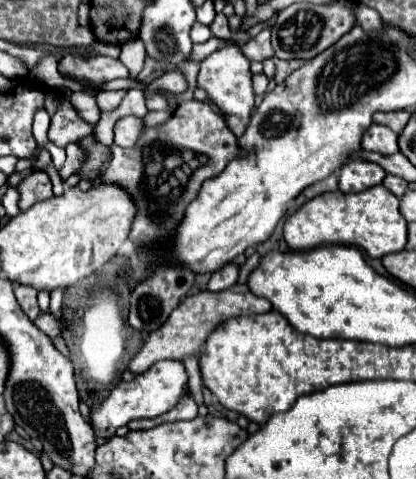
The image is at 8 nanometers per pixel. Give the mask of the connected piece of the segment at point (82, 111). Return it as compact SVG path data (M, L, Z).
M73 92L71 94L71 104L79 110L79 116L85 122L95 124L99 120L99 106L97 106L95 94L91 94L91 92Z

